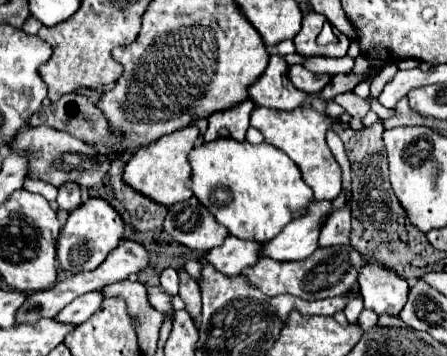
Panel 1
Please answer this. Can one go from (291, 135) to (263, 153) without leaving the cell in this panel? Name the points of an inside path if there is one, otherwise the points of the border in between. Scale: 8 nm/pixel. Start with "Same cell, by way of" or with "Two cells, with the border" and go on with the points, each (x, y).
Two cells, with the border (264, 142), (285, 152), (290, 157), (290, 160), (296, 164), (300, 169), (302, 180), (312, 189), (312, 201)

